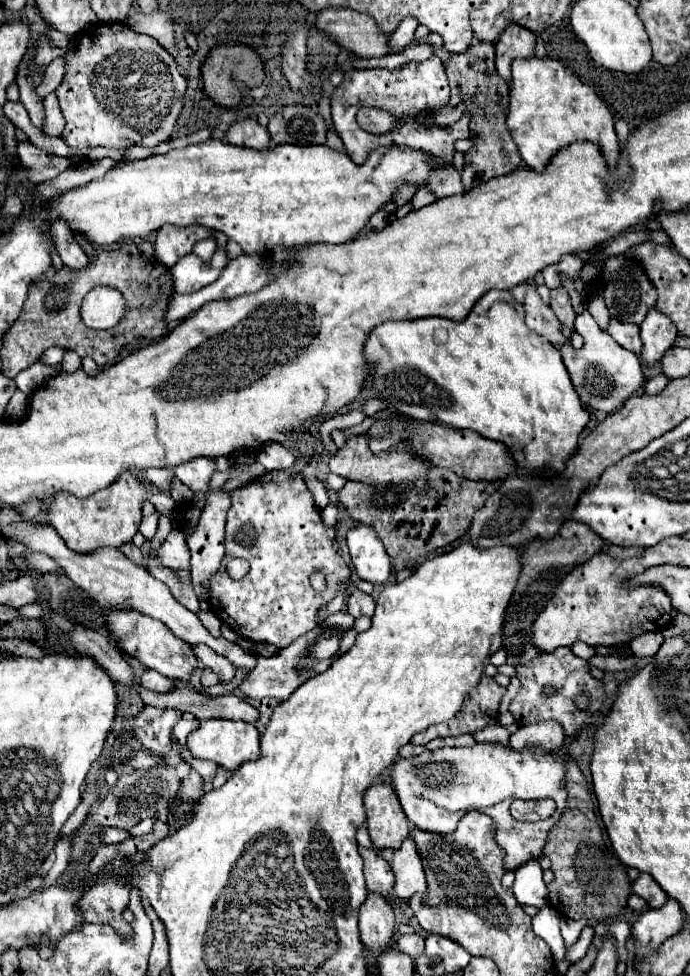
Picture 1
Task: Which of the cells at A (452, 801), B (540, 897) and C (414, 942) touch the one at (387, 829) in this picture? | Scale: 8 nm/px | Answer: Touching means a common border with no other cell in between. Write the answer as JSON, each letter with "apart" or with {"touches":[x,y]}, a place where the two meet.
{"A":{"touches":[400,804]},"B":"apart","C":"apart"}

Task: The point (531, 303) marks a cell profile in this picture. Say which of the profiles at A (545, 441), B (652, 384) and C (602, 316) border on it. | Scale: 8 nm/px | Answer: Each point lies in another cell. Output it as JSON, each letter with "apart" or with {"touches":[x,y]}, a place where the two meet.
{"A":{"touches":[535,330]},"B":"apart","C":"apart"}

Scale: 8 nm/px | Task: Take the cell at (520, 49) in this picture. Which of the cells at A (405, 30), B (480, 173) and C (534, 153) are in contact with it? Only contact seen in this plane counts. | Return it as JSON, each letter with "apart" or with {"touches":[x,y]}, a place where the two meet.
{"A":"apart","B":{"touches":[496,68]},"C":{"touches":[513,61]}}

